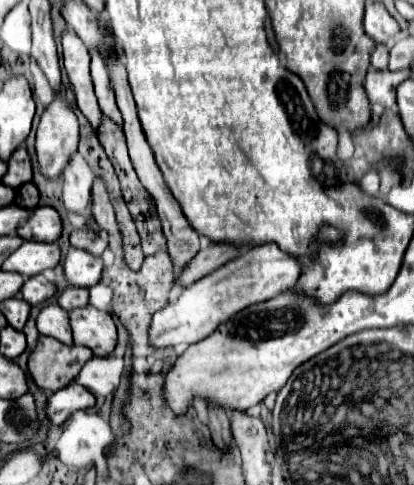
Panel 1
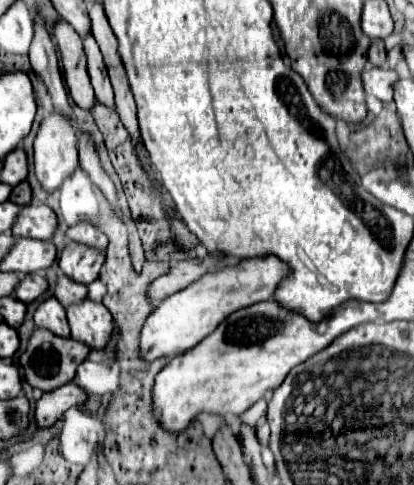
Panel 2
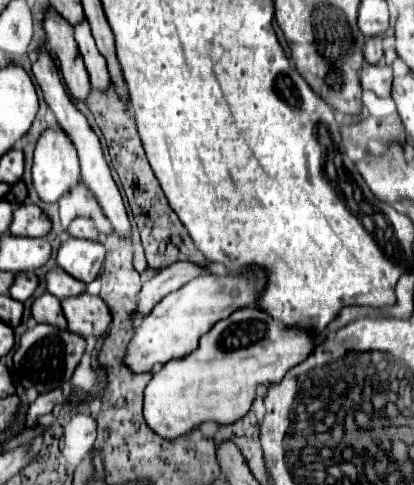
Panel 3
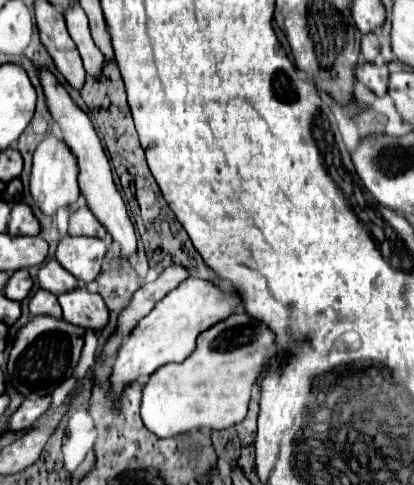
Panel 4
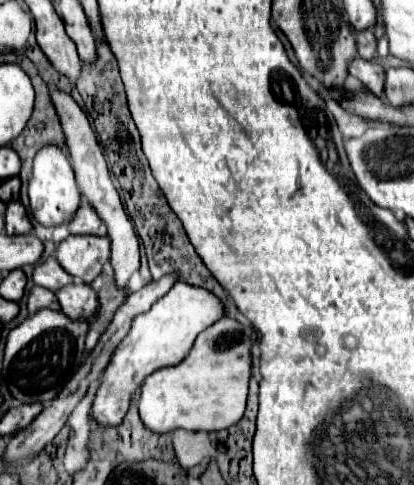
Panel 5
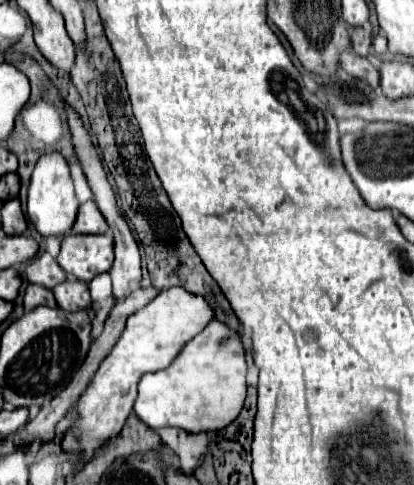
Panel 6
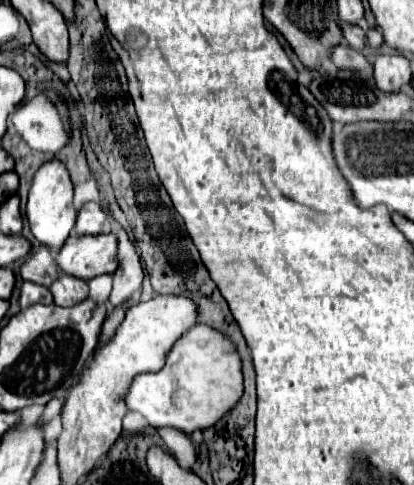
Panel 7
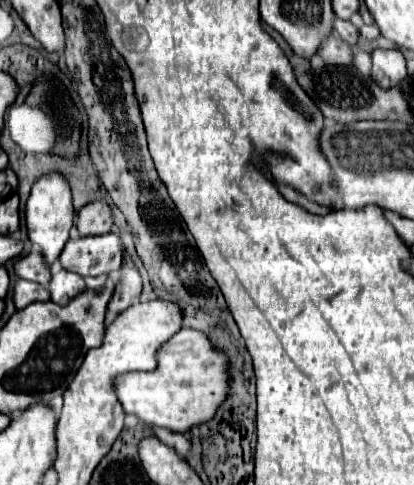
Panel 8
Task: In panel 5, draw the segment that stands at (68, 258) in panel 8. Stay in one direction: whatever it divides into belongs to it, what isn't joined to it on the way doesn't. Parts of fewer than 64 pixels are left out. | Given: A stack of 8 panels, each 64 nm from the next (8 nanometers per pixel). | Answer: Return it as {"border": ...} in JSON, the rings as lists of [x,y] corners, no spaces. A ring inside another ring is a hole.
{"border":[[[68,236],[56,250],[56,260],[74,278],[90,284],[110,260],[108,236]]]}

